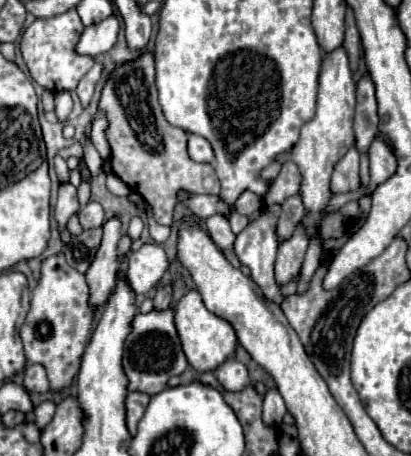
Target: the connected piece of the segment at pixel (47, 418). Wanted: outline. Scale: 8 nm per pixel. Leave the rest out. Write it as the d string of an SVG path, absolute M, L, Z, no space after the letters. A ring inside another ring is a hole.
M44 401L44 403L40 403L36 409L34 409L34 423L36 423L36 427L38 429L44 429L50 421L52 421L52 415L54 415L54 403L52 401Z

